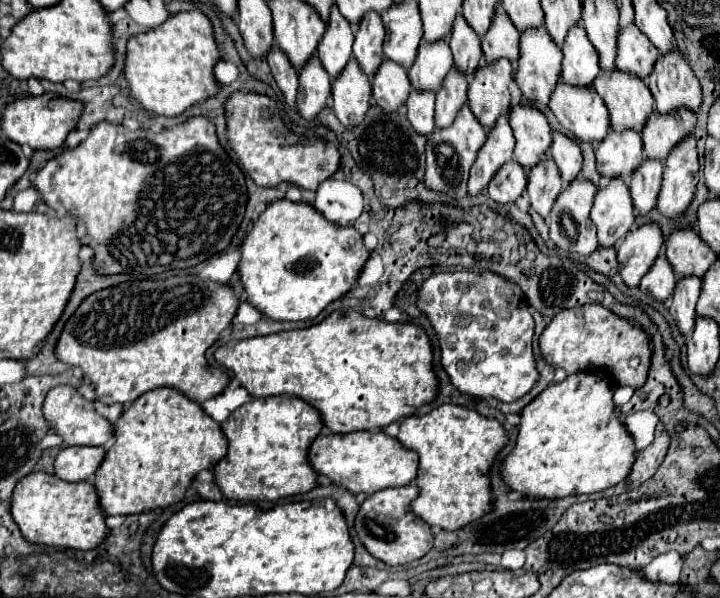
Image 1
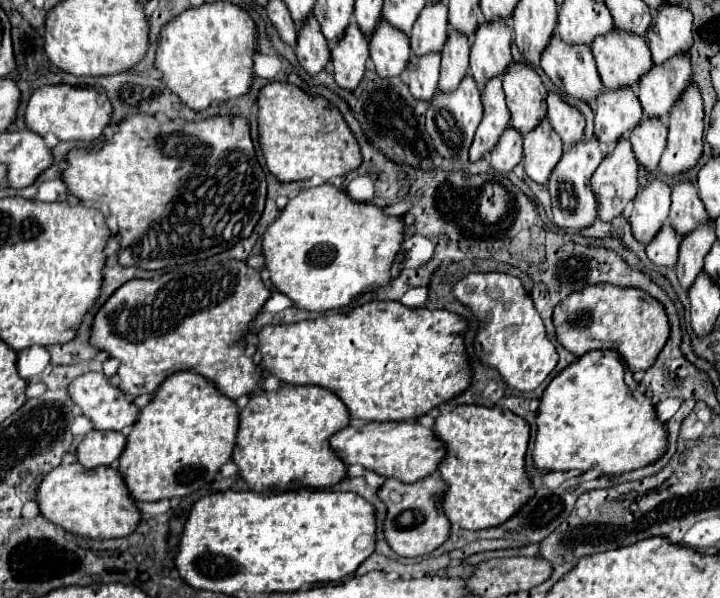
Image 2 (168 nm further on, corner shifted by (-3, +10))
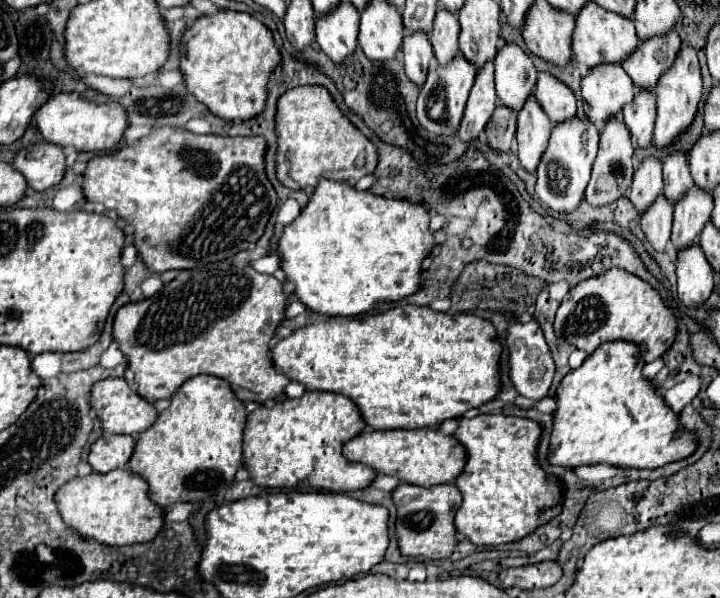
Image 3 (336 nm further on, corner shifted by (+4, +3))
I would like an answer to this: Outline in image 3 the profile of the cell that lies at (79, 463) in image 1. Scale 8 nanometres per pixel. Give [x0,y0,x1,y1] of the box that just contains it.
[88,435,134,473]

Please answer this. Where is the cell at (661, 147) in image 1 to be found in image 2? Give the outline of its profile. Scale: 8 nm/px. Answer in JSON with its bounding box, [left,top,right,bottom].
[637,52,691,120]

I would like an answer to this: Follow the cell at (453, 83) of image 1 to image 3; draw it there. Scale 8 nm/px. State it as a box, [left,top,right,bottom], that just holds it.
[428,9,460,67]

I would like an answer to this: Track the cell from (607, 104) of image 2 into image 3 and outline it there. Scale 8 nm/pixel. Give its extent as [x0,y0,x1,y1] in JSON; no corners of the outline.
[582,65,634,131]

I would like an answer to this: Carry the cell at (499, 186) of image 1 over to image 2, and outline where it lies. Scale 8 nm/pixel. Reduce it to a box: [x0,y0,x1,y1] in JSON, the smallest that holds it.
[491,128,523,174]

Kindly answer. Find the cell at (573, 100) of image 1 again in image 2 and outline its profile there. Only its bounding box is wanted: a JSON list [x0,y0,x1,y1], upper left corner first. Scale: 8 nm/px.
[541,34,603,104]

